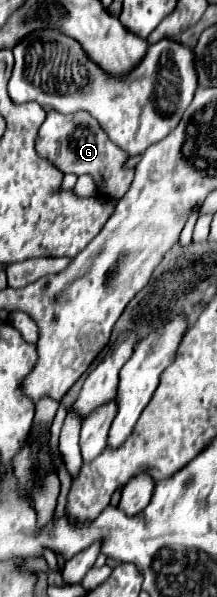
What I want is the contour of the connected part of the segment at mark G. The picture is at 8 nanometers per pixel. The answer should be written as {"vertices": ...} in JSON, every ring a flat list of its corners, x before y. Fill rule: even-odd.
{"vertices":[[49,110,47,120,43,122,37,134,35,150,41,158,55,164,63,174,75,174,75,176,89,174,95,180,99,194,111,200,123,198,123,194,129,190,133,182,133,172,129,172,127,168,129,154,119,146,115,146,107,138,107,134,103,134,103,128,95,124,95,120,87,112,65,116,55,110]]}

